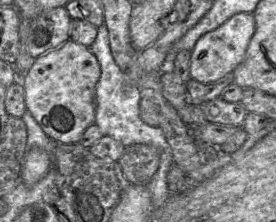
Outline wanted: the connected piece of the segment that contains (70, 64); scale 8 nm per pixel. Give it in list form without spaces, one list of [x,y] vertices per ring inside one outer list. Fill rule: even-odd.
[[[68,39],[61,46],[35,58],[23,79],[26,109],[42,130],[59,143],[78,143],[84,130],[95,124],[95,89],[101,75],[100,64],[90,47]]]

